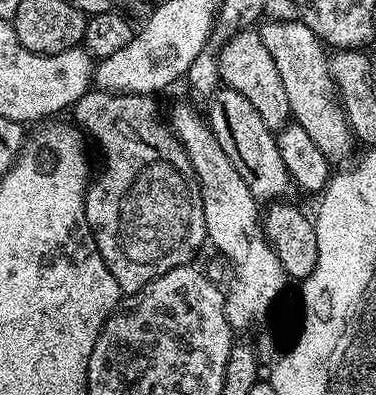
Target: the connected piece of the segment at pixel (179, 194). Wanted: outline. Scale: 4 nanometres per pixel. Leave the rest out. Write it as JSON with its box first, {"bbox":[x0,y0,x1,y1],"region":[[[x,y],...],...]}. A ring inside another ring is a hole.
{"bbox":[71,88,206,296],"region":[[[96,88],[90,89],[89,93],[84,94],[71,108],[72,121],[90,139],[97,141],[97,146],[101,149],[101,154],[105,157],[105,167],[101,170],[101,175],[94,177],[89,183],[89,189],[85,192],[85,215],[87,216],[87,224],[93,233],[93,239],[97,245],[97,250],[103,256],[103,260],[107,264],[107,268],[111,272],[111,276],[115,276],[115,284],[119,284],[122,295],[128,296],[133,294],[139,288],[143,288],[143,284],[147,284],[151,280],[155,280],[155,276],[163,276],[163,272],[171,272],[171,268],[179,268],[180,266],[190,265],[194,261],[193,257],[197,254],[197,249],[202,245],[206,245],[205,225],[203,224],[203,196],[199,188],[199,180],[195,176],[195,168],[191,168],[191,160],[187,156],[187,152],[181,147],[181,142],[173,135],[168,125],[157,115],[156,97],[147,94],[109,94],[106,90]]]}

